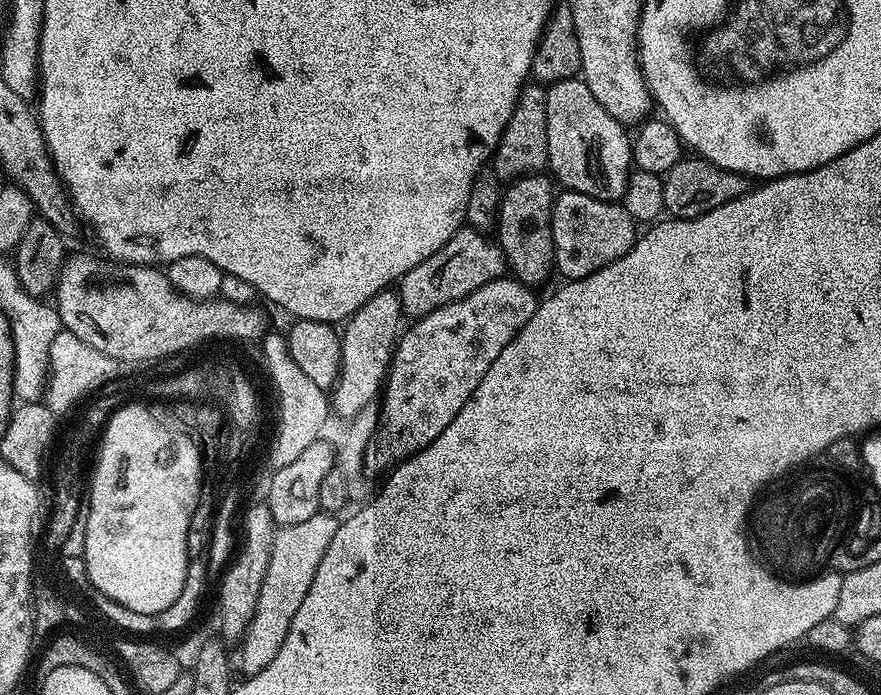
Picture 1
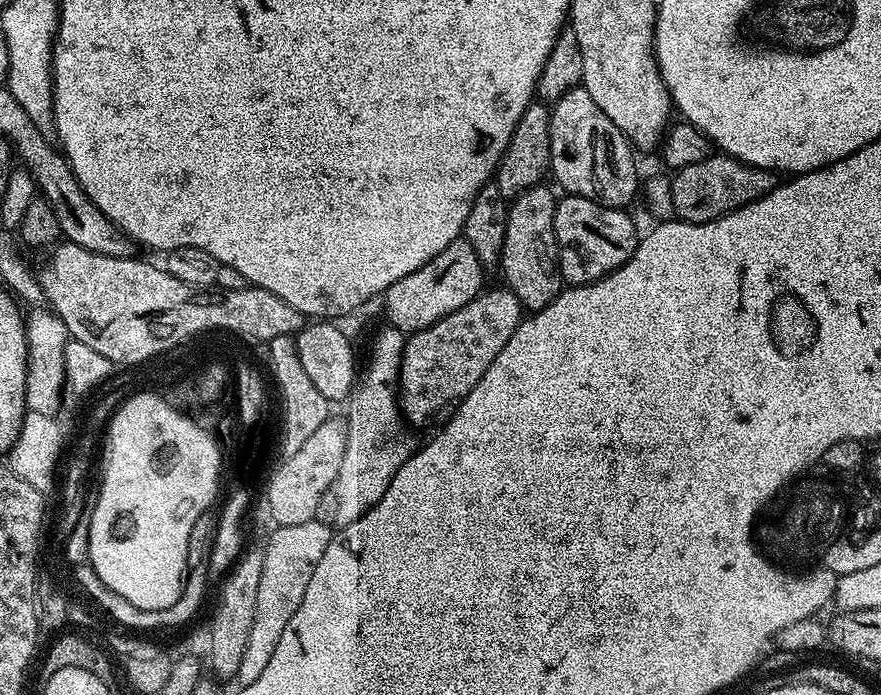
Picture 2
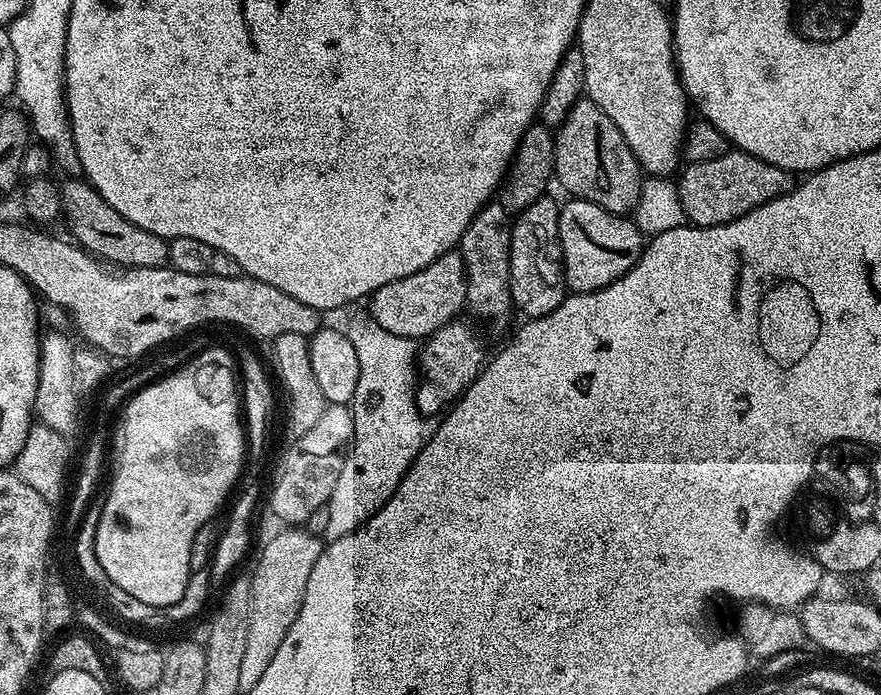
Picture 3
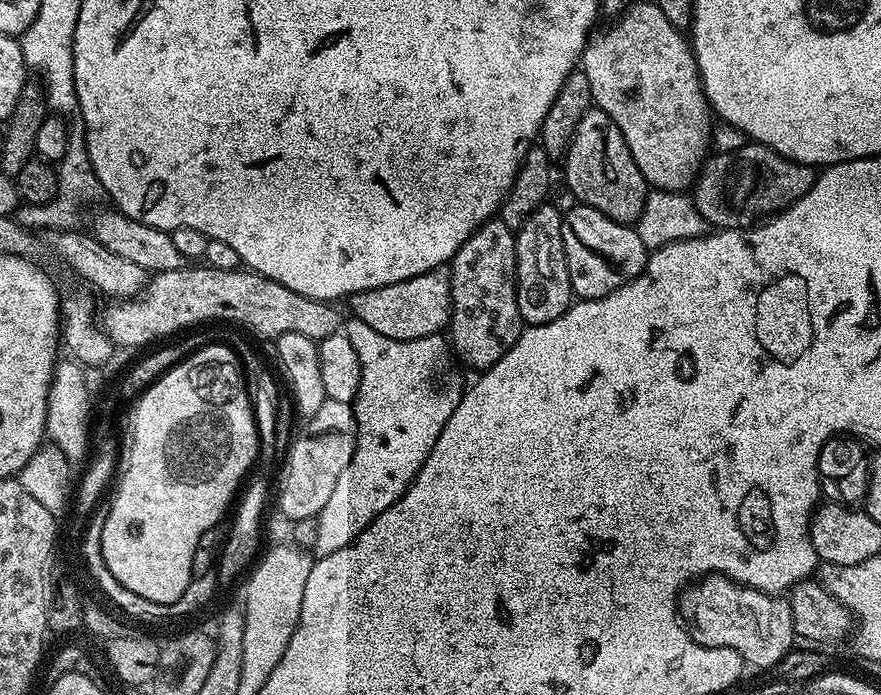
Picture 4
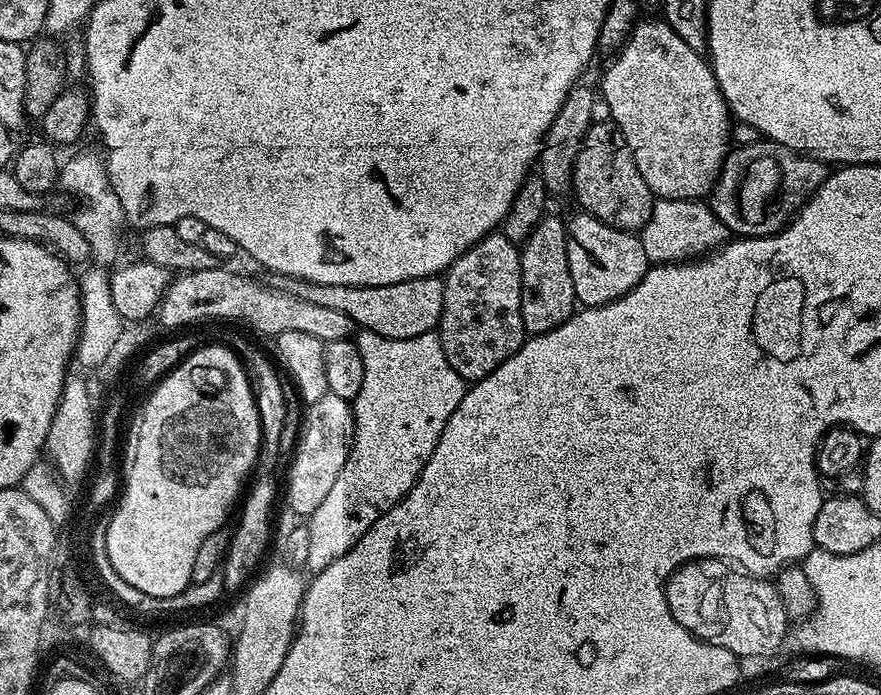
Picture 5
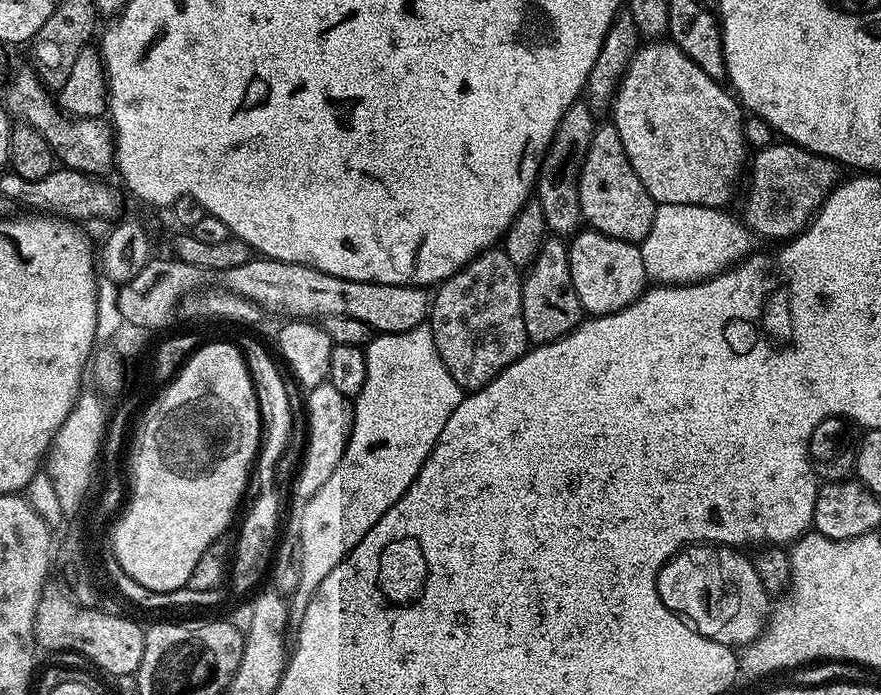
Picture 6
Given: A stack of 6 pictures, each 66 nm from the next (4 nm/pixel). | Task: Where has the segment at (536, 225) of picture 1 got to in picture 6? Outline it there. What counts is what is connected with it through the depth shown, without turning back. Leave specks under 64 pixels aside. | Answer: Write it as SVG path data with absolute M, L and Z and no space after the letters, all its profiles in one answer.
M545 239L523 277L520 293L522 318L526 322L526 334L533 345L554 342L581 324L582 309L574 290L574 282L570 278L568 244L563 239Z

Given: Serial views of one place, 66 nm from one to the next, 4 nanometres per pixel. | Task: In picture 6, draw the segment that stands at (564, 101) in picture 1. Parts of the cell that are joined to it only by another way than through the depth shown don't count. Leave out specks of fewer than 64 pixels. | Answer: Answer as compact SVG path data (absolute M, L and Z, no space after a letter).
M611 122L601 123L592 135L592 145L584 156L584 165L580 171L580 215L583 223L591 231L601 232L610 238L639 242L646 238L646 234L650 234L650 222L654 222L657 207L646 186L642 186L642 178L634 174L634 166L630 166L630 158L626 158L616 125Z

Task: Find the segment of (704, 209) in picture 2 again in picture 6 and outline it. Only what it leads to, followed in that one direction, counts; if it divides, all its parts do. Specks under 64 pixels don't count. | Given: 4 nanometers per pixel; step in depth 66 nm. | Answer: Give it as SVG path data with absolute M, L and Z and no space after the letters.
M773 142L753 156L756 157L753 160L751 157L746 172L748 193L744 196L743 223L757 237L769 236L775 242L787 241L812 223L813 216L820 211L821 204L838 183L838 165L830 158L787 142Z

